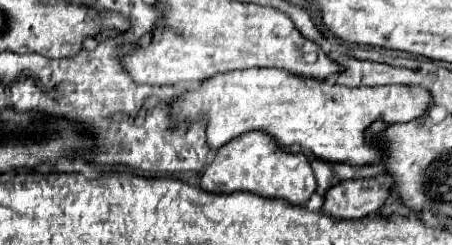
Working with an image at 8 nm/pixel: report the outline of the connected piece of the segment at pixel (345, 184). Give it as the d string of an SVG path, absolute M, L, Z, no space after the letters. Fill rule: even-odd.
M387 175L369 179L347 179L327 189L321 211L333 219L361 219L375 213L389 197L391 179Z

